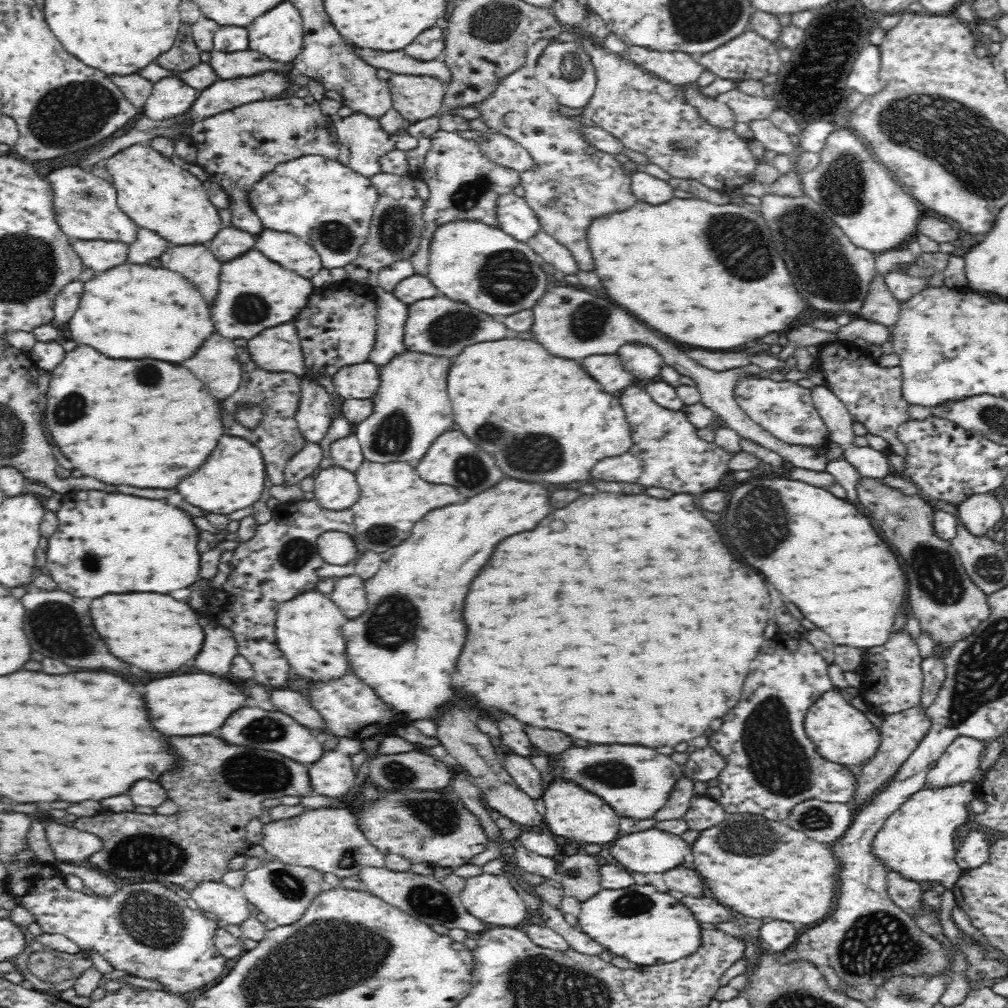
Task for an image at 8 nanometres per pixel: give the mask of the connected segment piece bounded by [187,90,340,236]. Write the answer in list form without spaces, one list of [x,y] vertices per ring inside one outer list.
[[[292,90],[275,98],[247,102],[189,127],[189,140],[197,149],[196,163],[226,193],[227,208],[232,212],[228,226],[255,236],[265,229],[248,198],[254,184],[268,176],[277,164],[304,155],[337,160],[340,148],[332,142],[331,121],[317,105],[306,104],[299,93]]]

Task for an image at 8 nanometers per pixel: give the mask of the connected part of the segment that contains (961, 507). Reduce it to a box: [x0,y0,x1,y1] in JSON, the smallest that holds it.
[958,493,1002,535]

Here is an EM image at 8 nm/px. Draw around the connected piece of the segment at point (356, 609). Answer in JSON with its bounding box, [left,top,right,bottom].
[329,575,367,618]

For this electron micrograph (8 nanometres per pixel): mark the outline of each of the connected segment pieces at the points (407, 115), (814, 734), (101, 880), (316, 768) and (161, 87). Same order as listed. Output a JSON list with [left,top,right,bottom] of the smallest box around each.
[[388,74,445,123],[804,688,881,768],[52,862,119,898],[304,737,361,798],[141,75,200,121]]

